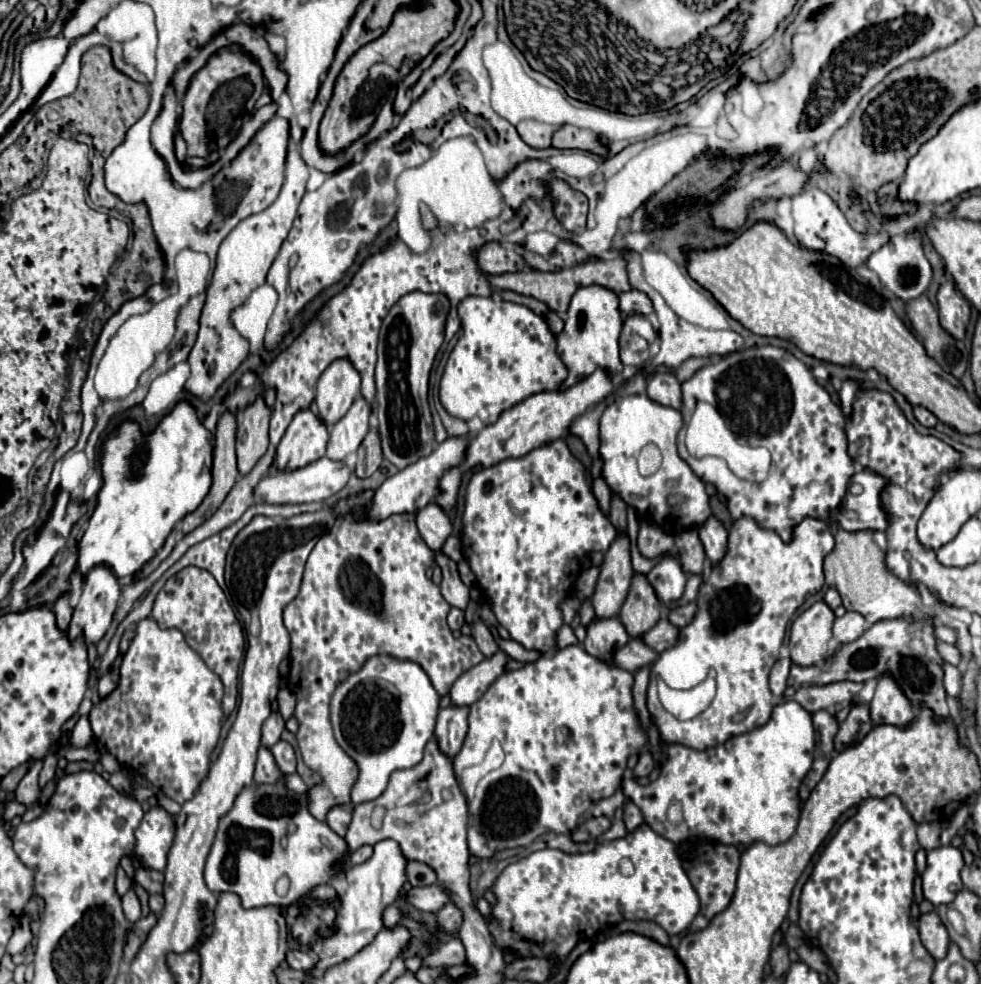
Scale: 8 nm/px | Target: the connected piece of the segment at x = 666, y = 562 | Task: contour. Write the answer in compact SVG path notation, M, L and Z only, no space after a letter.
M663 557L647 575L647 581L655 589L661 603L669 605L683 597L687 575L681 571L681 563L671 557Z

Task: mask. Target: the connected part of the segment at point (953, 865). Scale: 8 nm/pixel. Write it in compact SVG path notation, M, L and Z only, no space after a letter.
M937 847L927 853L927 869L921 875L923 879L923 897L939 907L955 899L955 893L963 889L959 871L963 867L961 849L957 847Z

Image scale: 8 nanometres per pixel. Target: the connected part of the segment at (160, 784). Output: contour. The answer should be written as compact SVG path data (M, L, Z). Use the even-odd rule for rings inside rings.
M147 617L137 623L135 631L137 635L123 655L117 685L107 697L101 697L93 705L89 713L89 723L101 753L113 755L125 771L133 775L143 775L165 797L183 805L185 801L193 799L199 785L205 781L211 767L211 753L219 743L225 715L221 705L223 683L205 665L197 651L187 645L179 629L161 629L153 617ZM151 655L157 659L155 665L149 661Z

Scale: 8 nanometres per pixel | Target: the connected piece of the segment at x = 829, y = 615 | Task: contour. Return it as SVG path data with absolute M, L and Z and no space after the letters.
M823 601L815 603L793 621L789 651L795 665L811 667L827 659L827 645L831 639L833 621L835 615Z

